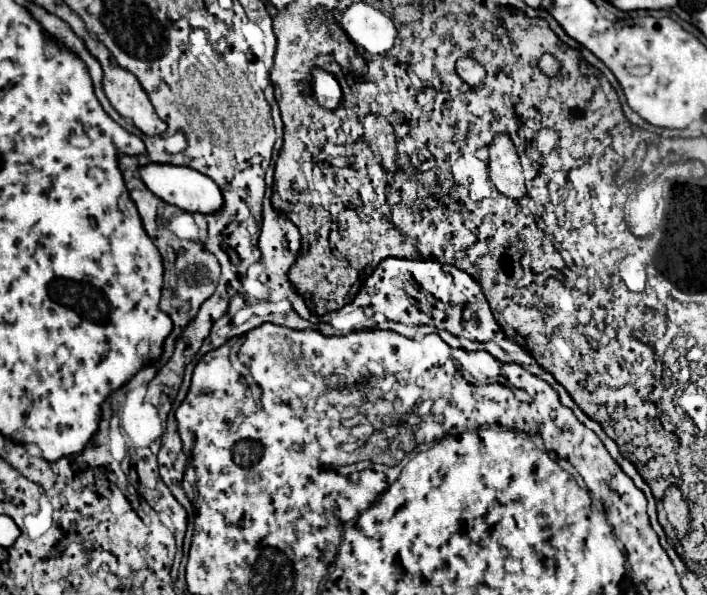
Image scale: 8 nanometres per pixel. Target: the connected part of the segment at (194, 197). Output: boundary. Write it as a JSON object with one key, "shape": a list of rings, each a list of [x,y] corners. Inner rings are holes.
{"shape":[[[148,163],[138,167],[140,179],[144,181],[144,185],[160,199],[164,199],[166,203],[172,203],[188,213],[214,213],[222,207],[222,193],[218,189],[218,185],[202,175],[200,171],[192,169],[192,167],[184,167],[184,165],[156,165],[156,163]]]}

